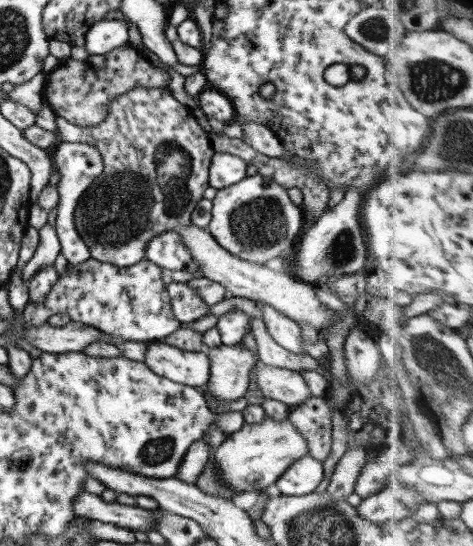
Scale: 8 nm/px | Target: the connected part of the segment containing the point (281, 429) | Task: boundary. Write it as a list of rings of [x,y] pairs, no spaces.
[[[266,416],[261,423],[245,423],[241,430],[227,434],[227,439],[213,451],[220,481],[233,491],[255,491],[276,483],[282,473],[309,451],[305,438],[288,420],[277,421]]]

